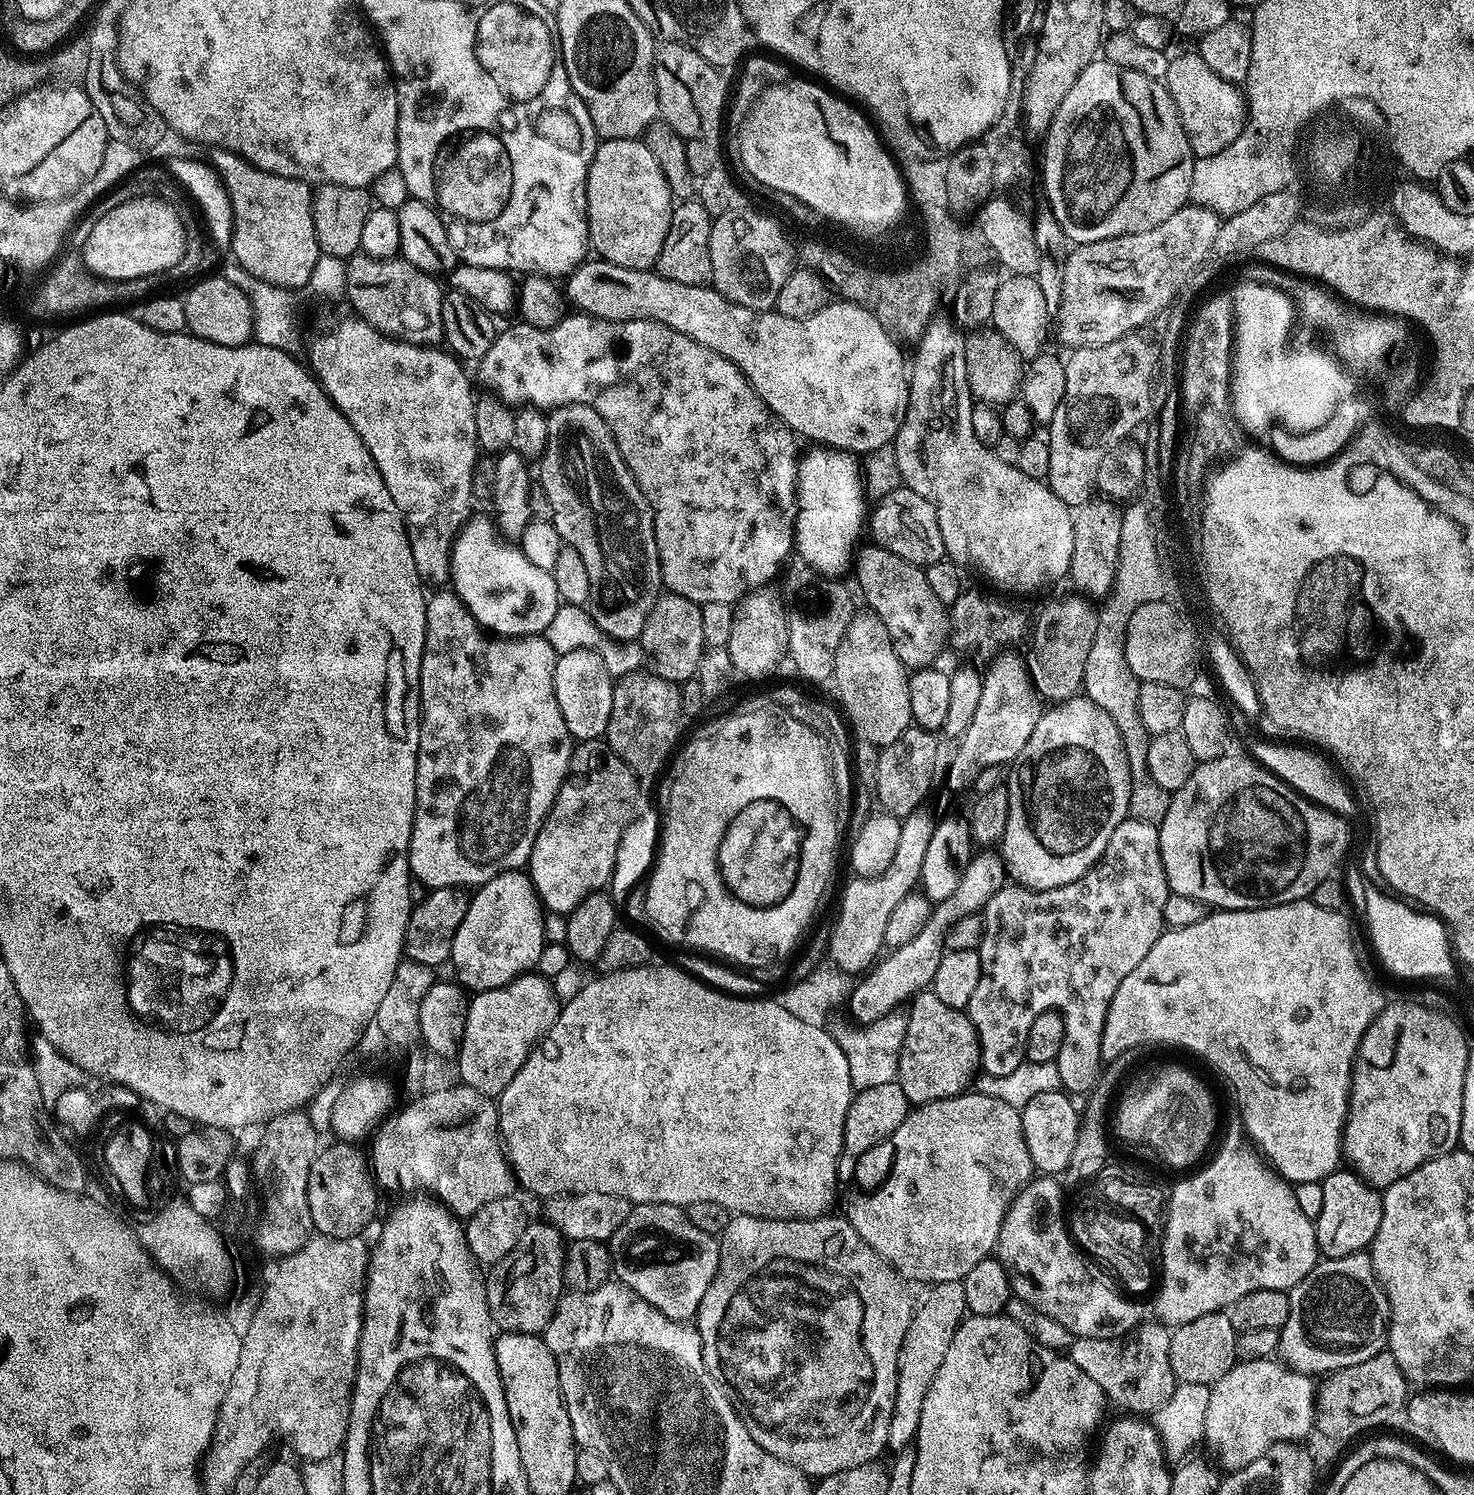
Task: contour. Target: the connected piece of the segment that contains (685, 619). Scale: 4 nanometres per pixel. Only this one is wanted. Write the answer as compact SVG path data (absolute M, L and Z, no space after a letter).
M675 594L661 595L654 610L650 610L650 618L646 618L646 626L642 626L638 643L650 661L651 671L657 676L673 682L693 679L706 647L702 634L700 605L690 598L682 598Z

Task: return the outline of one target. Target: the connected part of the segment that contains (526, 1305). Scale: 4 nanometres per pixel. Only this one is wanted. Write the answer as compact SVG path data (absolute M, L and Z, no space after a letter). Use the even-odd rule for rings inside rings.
M533 1219L522 1230L518 1246L497 1264L491 1265L486 1276L488 1305L492 1323L501 1333L521 1332L531 1336L543 1333L544 1327L556 1313L556 1304L565 1295L563 1233L547 1219ZM492 1272L492 1273L491 1273Z

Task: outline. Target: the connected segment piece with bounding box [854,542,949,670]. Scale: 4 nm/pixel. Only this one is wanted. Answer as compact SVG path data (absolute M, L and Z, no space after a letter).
M868 542L854 556L854 572L860 592L869 604L871 615L886 626L898 658L905 669L915 670L935 665L940 651L949 643L949 609L938 602L926 582L924 569L890 554L890 550L875 542Z

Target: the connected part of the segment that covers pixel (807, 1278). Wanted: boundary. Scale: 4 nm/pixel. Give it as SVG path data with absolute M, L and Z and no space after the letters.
M825 1214L813 1220L767 1220L757 1216L733 1215L720 1240L720 1265L714 1274L714 1282L710 1282L706 1294L702 1294L702 1302L694 1317L700 1332L706 1370L710 1370L712 1377L728 1395L729 1402L736 1407L746 1430L750 1430L750 1438L754 1438L762 1450L774 1454L774 1458L790 1462L809 1478L838 1474L854 1466L871 1464L880 1451L888 1448L890 1418L894 1414L898 1350L902 1346L902 1338L906 1338L914 1311L912 1296L908 1293L909 1285L904 1277L899 1276L875 1250L866 1246L862 1238L858 1238L858 1230L854 1230L843 1215L832 1215Z

